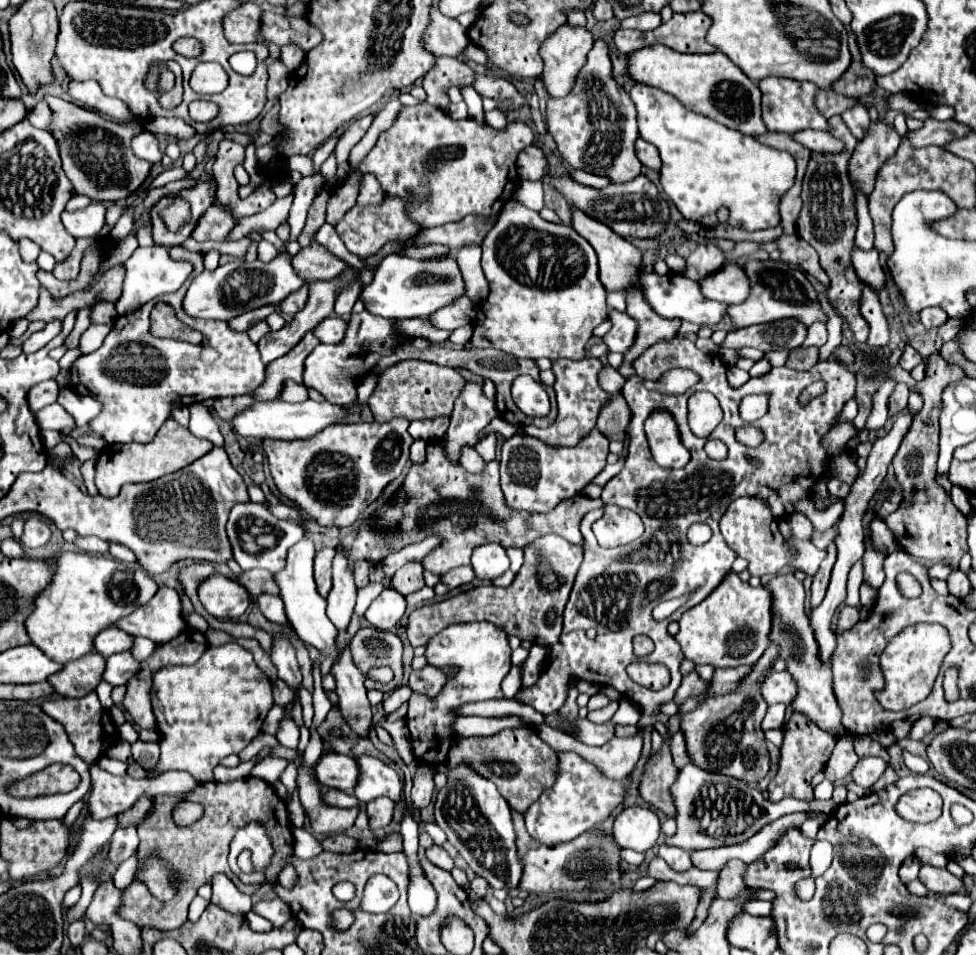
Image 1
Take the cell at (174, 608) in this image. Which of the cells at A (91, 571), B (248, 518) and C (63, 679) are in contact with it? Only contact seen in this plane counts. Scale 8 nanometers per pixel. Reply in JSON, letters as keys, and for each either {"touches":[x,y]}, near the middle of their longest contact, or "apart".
{"A":{"touches":[138,606]},"B":"apart","C":"apart"}

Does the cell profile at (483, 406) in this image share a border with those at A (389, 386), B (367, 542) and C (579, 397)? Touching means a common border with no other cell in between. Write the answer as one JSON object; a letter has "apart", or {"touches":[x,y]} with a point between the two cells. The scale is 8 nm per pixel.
{"A":{"touches":[456,398]},"B":{"touches":[446,453]},"C":"apart"}

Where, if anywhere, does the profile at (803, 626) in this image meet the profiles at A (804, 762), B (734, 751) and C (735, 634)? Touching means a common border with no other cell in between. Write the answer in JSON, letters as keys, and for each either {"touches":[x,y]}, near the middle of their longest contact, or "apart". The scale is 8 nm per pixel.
{"A":{"touches":[810,719]},"B":{"touches":[777,649]},"C":{"touches":[770,613]}}

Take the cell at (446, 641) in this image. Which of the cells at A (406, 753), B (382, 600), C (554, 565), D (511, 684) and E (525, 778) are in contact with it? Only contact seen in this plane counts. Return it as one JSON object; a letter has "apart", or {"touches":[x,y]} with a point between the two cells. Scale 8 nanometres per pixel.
{"A":{"touches":[410,739]},"B":"apart","C":{"touches":[468,621]},"D":{"touches":[501,682]},"E":{"touches":[448,751]}}

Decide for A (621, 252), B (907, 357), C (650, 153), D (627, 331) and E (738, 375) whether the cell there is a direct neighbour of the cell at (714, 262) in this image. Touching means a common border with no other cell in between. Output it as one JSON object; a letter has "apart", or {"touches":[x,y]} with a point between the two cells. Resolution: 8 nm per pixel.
{"A":"apart","B":"apart","C":"apart","D":"apart","E":"apart"}

